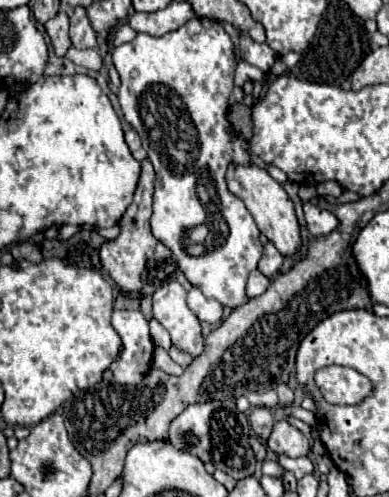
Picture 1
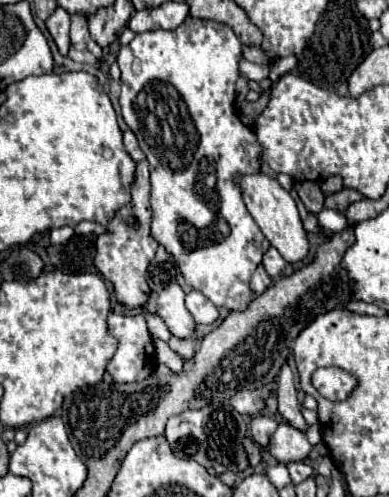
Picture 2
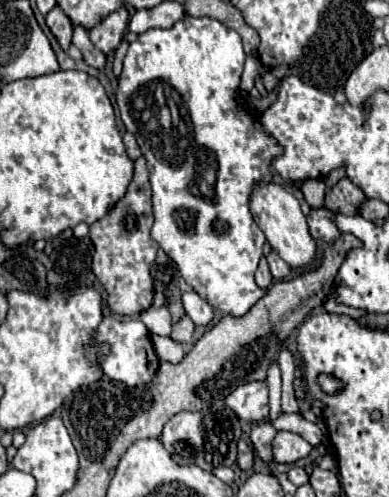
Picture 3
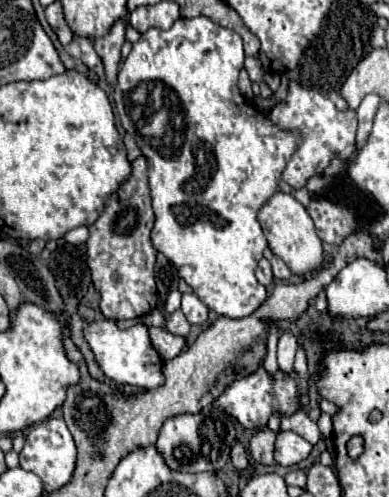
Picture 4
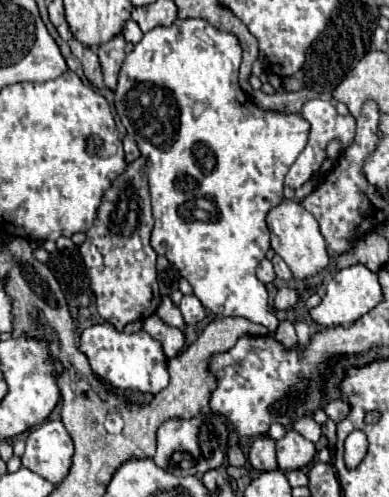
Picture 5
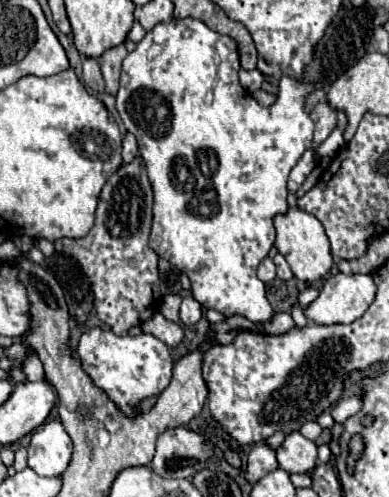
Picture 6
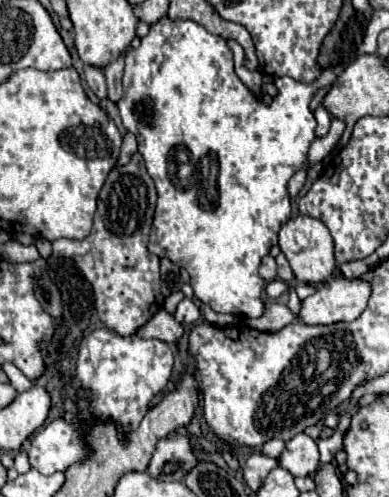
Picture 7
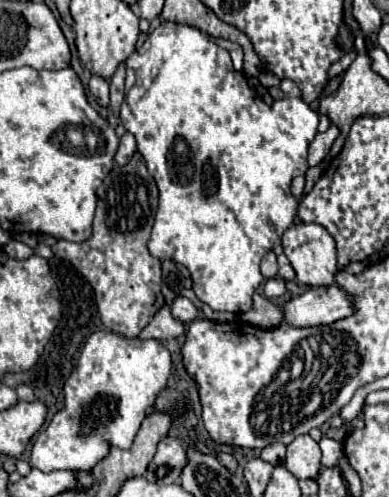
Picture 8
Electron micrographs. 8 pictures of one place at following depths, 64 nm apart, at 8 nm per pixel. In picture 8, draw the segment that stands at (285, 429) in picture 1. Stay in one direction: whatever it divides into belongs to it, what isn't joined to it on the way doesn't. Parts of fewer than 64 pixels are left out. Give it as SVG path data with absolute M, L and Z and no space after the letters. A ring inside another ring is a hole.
M308 434L298 436L292 444L288 444L288 454L284 466L296 478L316 478L322 464L320 464L320 446Z

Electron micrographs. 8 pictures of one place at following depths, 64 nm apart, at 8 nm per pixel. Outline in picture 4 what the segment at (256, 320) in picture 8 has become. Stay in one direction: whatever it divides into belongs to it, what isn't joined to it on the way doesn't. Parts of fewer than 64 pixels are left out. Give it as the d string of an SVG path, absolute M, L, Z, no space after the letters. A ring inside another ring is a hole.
M284 330L278 340L278 364L284 372L290 372L294 366L294 352L296 352L296 336L290 330Z

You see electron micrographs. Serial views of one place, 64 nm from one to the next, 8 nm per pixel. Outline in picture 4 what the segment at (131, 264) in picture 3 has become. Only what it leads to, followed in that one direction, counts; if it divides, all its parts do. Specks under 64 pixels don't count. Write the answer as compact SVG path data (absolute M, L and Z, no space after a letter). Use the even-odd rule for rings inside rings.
M140 156L132 164L130 178L106 200L106 206L90 226L90 238L86 242L86 262L92 274L94 288L100 294L100 312L108 320L130 320L150 314L156 308L158 292L154 280L156 248L150 242L150 230L154 226L154 212L150 206L148 190L148 166ZM138 264L138 266L120 266Z

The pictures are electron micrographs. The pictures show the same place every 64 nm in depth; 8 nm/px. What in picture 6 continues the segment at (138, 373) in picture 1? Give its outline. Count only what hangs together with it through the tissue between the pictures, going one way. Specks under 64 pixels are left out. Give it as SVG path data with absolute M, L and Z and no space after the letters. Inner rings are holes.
M92 328L86 330L78 344L78 358L92 378L92 382L106 392L106 396L116 404L118 410L128 418L140 416L138 404L150 396L158 396L172 378L172 352L170 348L154 336L116 336L110 328Z

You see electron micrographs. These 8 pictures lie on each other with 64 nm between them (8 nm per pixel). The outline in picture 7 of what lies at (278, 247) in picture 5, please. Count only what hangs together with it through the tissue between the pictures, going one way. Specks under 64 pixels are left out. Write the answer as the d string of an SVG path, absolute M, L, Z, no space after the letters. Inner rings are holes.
M310 216L290 218L280 228L278 238L280 238L280 242L278 242L280 250L286 254L296 280L300 280L304 284L320 284L320 282L326 282L332 276L332 272L336 268L334 242L332 242L332 236L330 236L328 228L320 220L310 218Z

